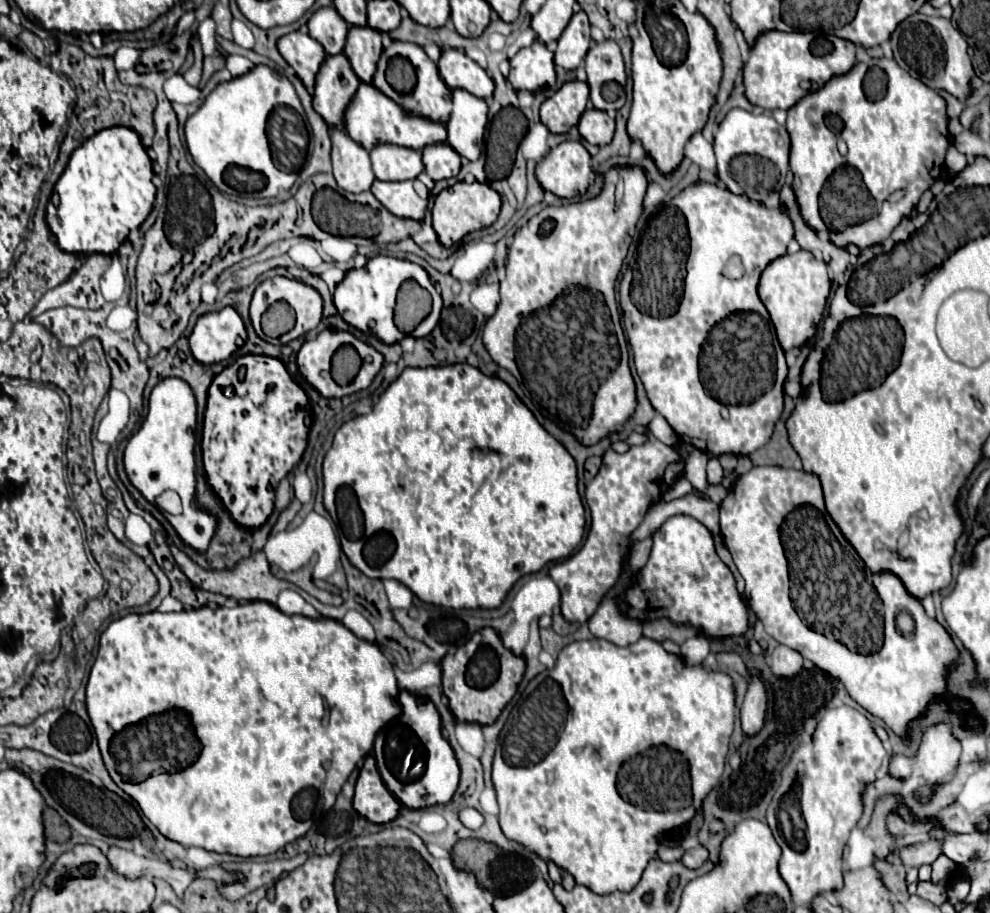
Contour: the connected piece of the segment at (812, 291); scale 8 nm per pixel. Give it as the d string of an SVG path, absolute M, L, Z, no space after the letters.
M808 251L782 255L764 269L758 293L772 317L782 349L788 351L792 347L800 347L816 333L816 325L822 319L822 311L830 293L830 277L826 263L816 259Z

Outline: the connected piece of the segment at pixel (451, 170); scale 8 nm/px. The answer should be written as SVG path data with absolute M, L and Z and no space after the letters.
M448 143L426 145L422 149L422 161L434 181L456 177L460 171L460 155Z

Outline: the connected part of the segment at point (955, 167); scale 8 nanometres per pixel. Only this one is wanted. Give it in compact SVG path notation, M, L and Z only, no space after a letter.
M950 145L946 151L946 167L952 171L962 171L966 167L966 157L954 145Z

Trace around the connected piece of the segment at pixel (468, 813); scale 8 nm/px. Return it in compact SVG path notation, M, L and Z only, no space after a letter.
M472 807L462 809L462 811L458 813L458 819L460 819L460 823L462 823L464 827L468 827L468 829L478 829L478 827L484 823L482 813L476 811L476 809L472 809Z

